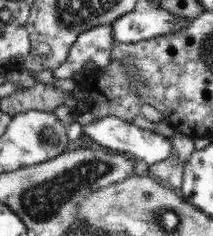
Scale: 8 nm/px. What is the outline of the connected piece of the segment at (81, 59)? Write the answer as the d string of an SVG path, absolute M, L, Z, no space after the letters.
M112 24L99 25L80 33L71 46L63 65L52 70L54 77L57 79L72 77L77 70L87 70L87 65L90 65L90 69L95 68L98 71L106 68L113 60L113 47L115 45Z

